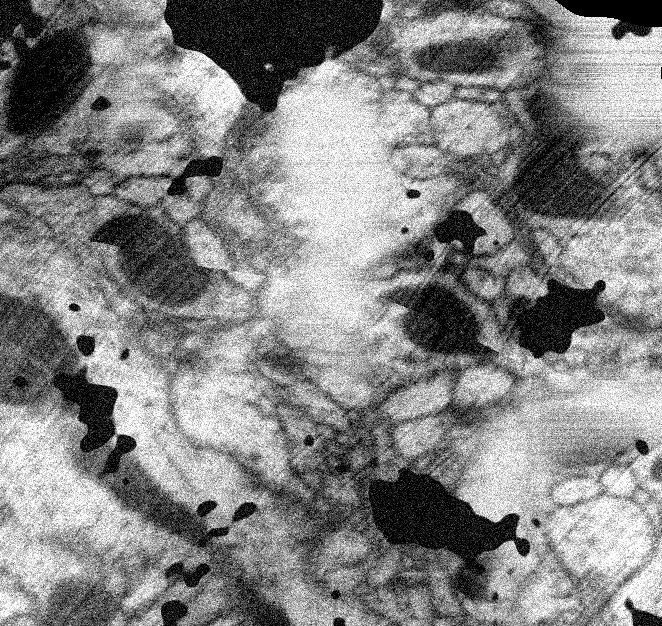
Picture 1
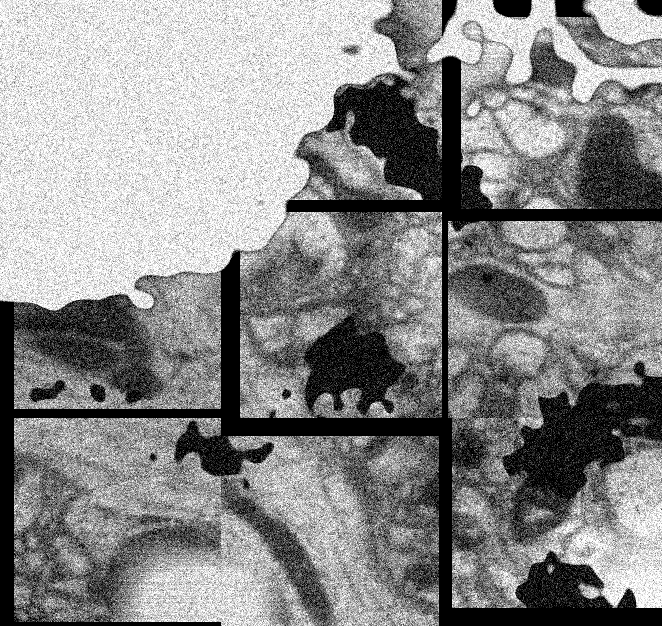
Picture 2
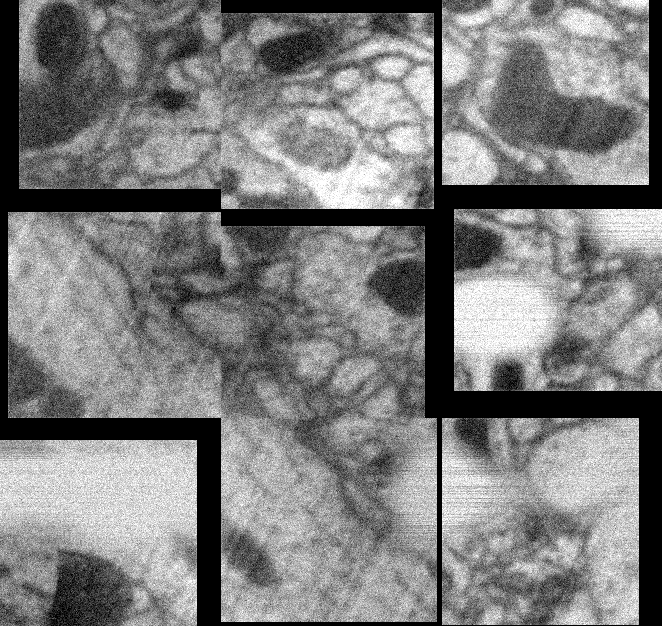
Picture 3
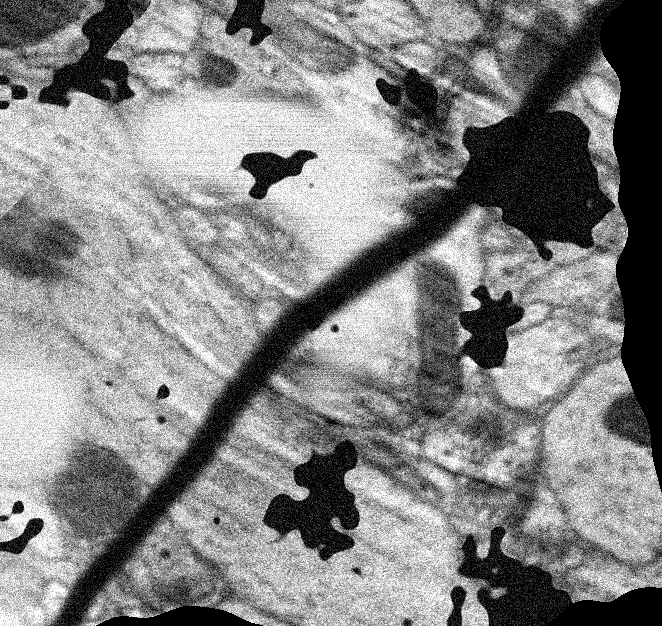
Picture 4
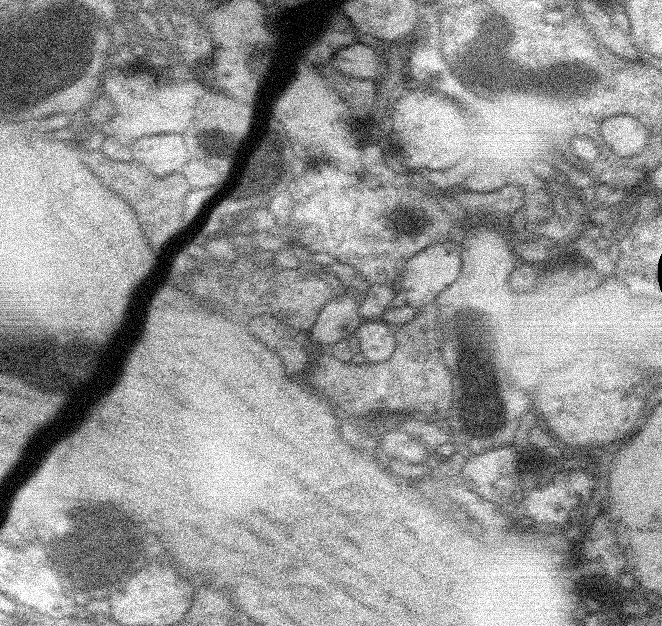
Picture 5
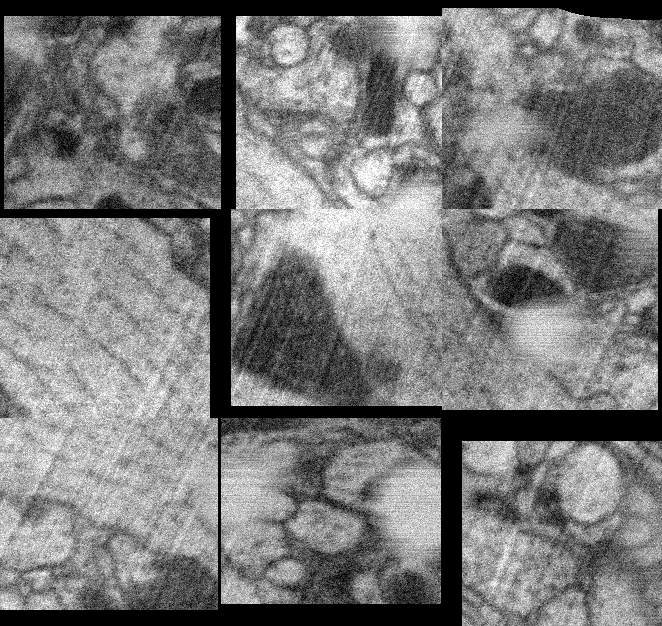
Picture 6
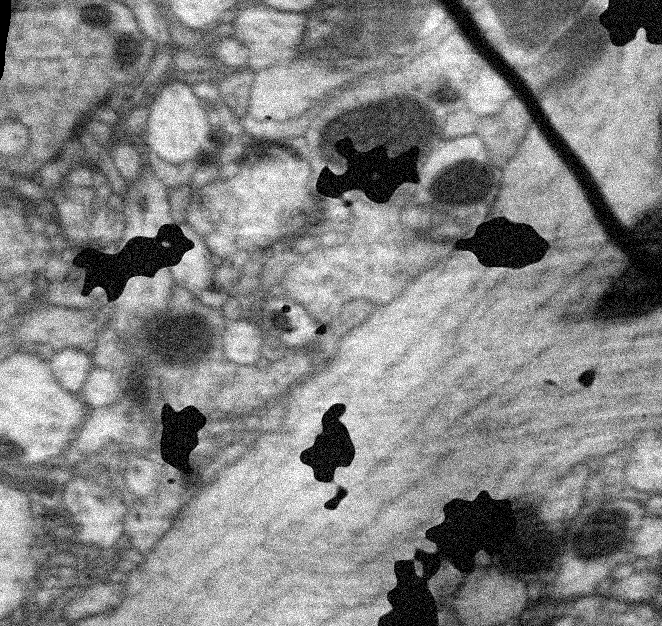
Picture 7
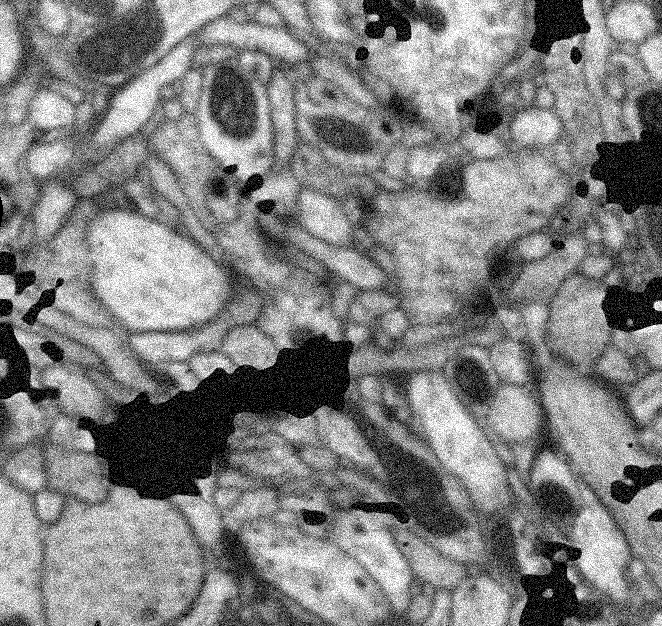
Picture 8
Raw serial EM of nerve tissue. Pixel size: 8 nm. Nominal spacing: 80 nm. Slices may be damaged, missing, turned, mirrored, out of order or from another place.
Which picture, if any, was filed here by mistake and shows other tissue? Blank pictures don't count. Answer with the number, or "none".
8

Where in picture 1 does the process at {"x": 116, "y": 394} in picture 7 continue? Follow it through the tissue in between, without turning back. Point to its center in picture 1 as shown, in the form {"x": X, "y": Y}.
{"x": 570, "y": 491}

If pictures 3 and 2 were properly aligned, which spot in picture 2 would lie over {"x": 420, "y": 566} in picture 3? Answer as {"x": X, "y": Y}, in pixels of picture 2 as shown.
{"x": 434, "y": 616}

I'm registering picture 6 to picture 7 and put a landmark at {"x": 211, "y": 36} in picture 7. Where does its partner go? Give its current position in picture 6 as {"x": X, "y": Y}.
{"x": 305, "y": 560}

